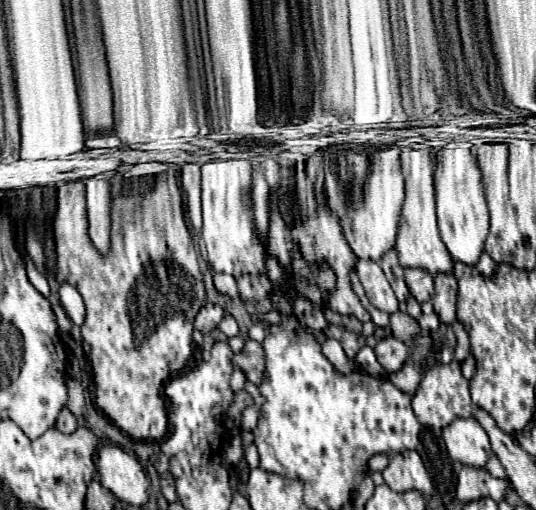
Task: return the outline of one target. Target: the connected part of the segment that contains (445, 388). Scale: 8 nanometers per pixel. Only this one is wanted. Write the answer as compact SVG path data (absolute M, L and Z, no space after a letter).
M452 361L448 365L430 367L420 383L420 391L412 397L412 407L414 407L420 423L426 427L432 427L432 429L442 429L456 417L472 417L476 405L470 401L468 379L462 377L460 363Z

